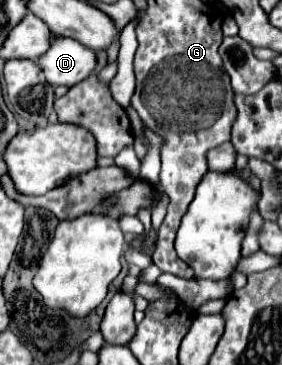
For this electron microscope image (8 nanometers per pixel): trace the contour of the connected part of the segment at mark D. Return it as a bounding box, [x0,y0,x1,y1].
[39,38,97,86]

